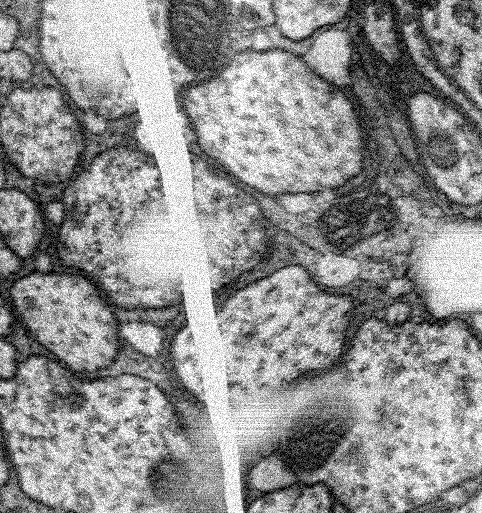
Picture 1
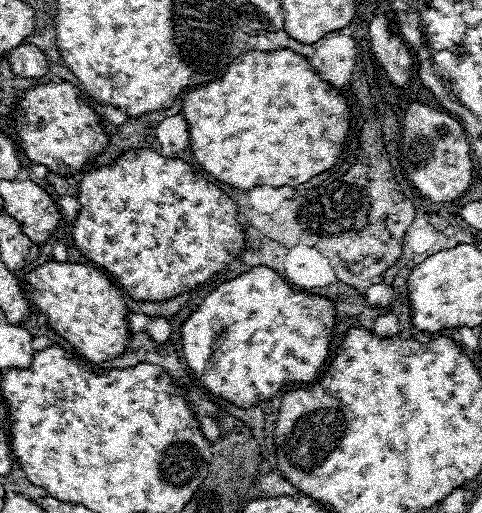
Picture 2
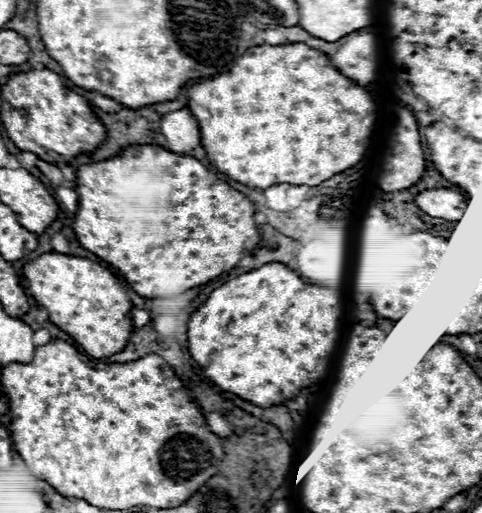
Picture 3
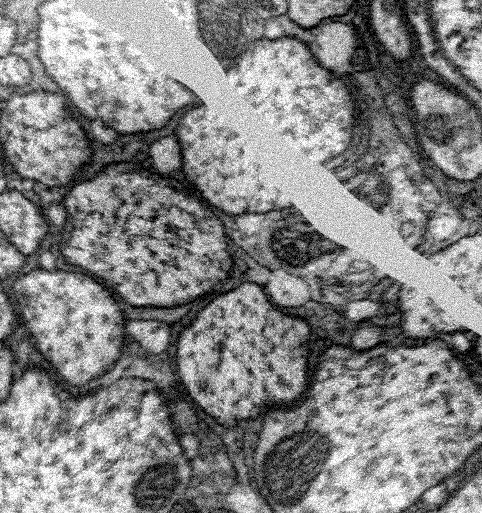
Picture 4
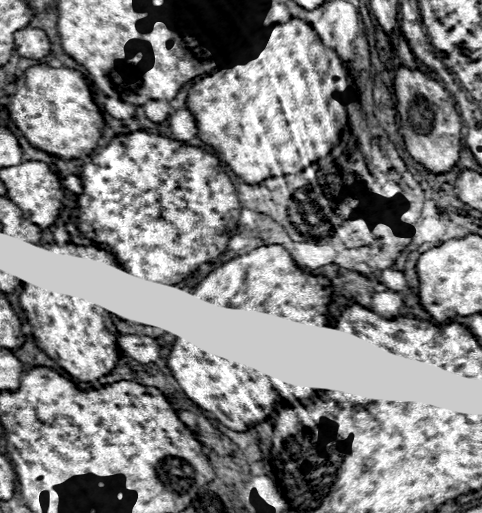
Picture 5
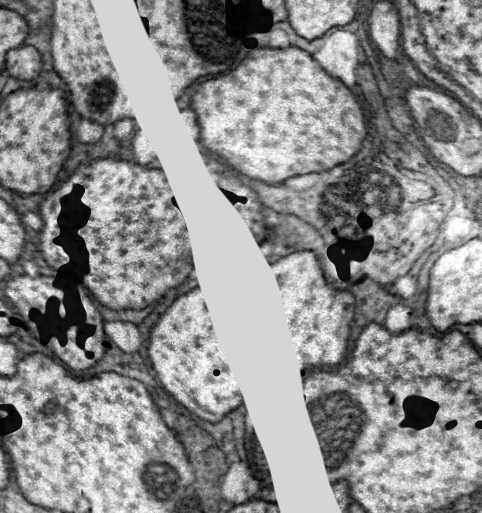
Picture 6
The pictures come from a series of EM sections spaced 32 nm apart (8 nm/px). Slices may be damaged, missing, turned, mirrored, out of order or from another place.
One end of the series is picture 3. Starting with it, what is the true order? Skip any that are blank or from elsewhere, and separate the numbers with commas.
3, 2, 4, 1, 6, 5

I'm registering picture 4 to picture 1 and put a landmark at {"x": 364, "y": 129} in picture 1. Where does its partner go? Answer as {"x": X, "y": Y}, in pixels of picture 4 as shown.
{"x": 356, "y": 110}

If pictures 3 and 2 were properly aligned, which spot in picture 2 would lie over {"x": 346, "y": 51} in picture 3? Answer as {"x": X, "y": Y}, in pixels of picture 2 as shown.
{"x": 324, "y": 54}

